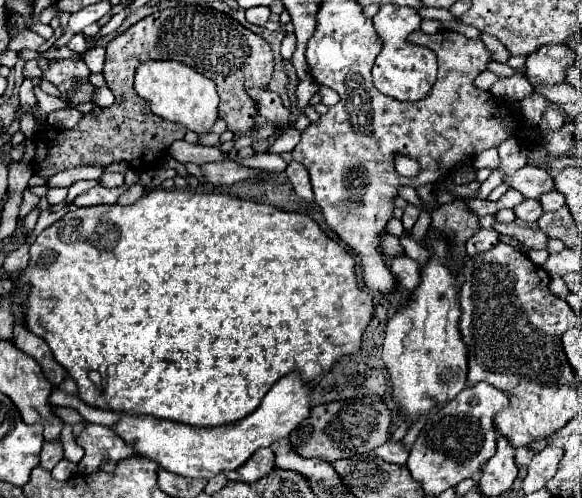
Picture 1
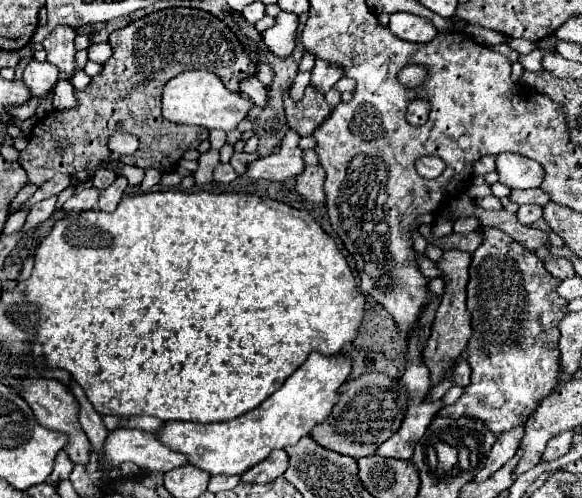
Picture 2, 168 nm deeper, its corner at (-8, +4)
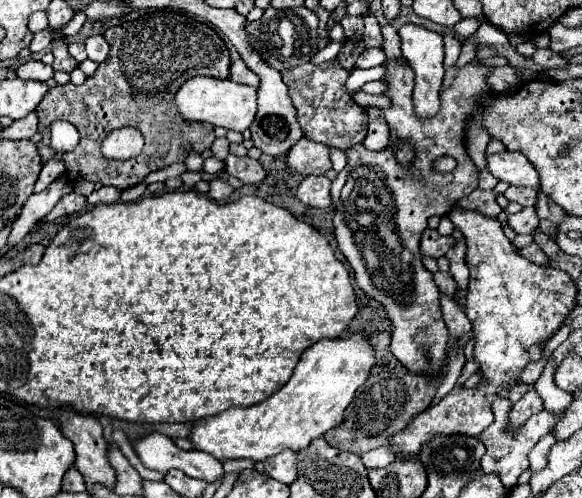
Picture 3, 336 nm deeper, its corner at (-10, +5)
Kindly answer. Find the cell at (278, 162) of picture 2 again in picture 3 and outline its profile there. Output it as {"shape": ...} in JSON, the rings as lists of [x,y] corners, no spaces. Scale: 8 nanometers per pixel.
{"shape":[[[304,137],[288,151],[288,167],[302,175],[324,175],[332,169],[330,147]]]}

